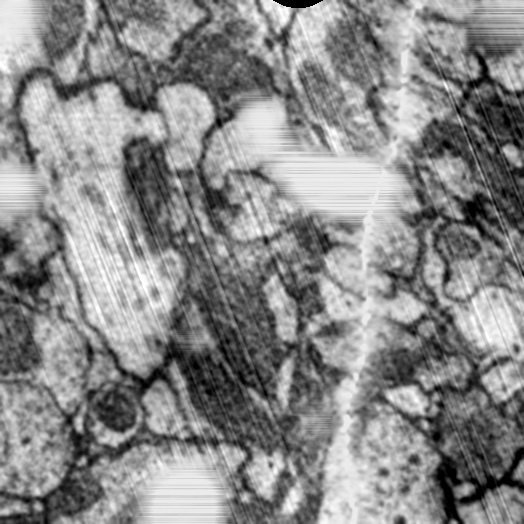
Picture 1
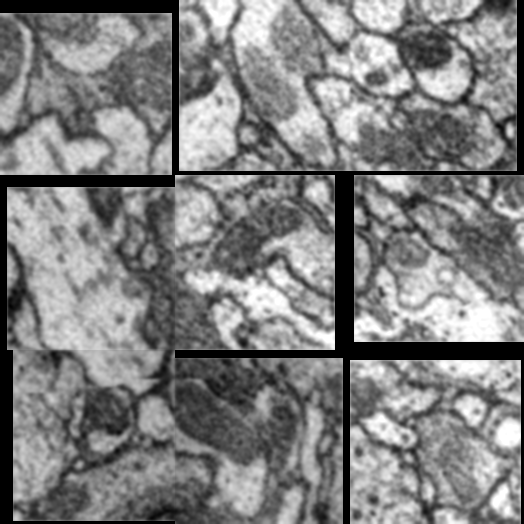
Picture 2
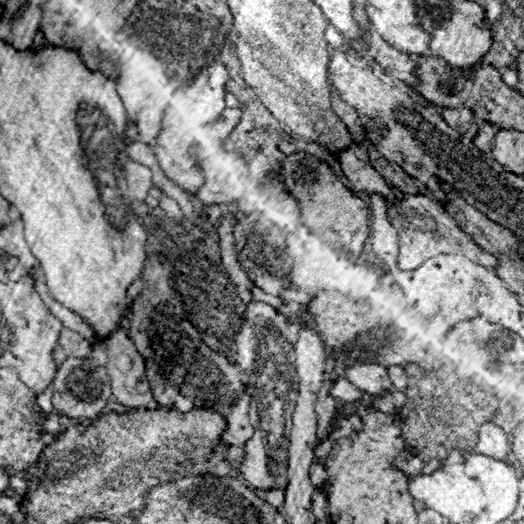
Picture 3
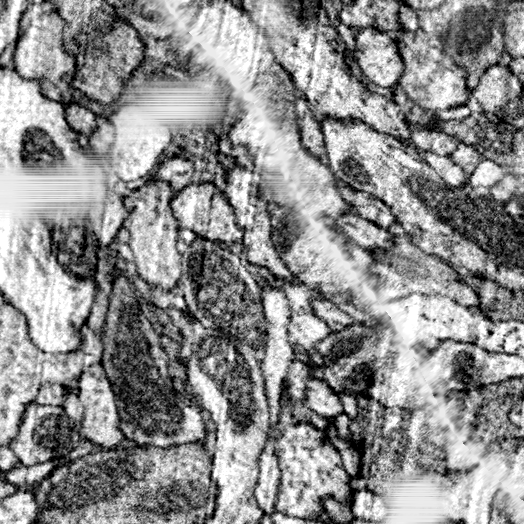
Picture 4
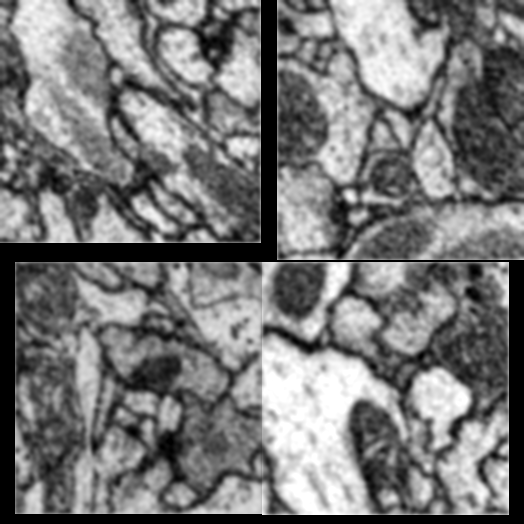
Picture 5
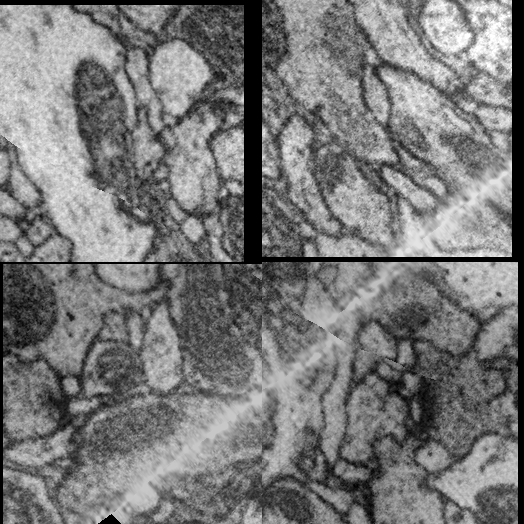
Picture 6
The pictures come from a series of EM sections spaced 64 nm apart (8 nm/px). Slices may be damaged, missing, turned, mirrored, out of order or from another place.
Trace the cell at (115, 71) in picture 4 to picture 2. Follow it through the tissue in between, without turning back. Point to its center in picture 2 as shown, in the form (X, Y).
(81, 24)

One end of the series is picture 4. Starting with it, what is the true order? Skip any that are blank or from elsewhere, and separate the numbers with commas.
4, 6, 5, 3, 1, 2

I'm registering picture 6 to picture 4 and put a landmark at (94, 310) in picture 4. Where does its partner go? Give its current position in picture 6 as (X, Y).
(148, 251)

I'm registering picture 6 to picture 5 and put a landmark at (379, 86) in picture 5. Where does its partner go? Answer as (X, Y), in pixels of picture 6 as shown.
(110, 276)

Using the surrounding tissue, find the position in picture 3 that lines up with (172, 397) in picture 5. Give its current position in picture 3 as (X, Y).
(394, 366)

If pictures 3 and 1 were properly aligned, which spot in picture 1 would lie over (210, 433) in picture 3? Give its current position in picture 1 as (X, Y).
(240, 464)

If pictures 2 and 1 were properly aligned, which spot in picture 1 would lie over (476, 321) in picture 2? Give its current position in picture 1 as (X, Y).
(497, 318)

